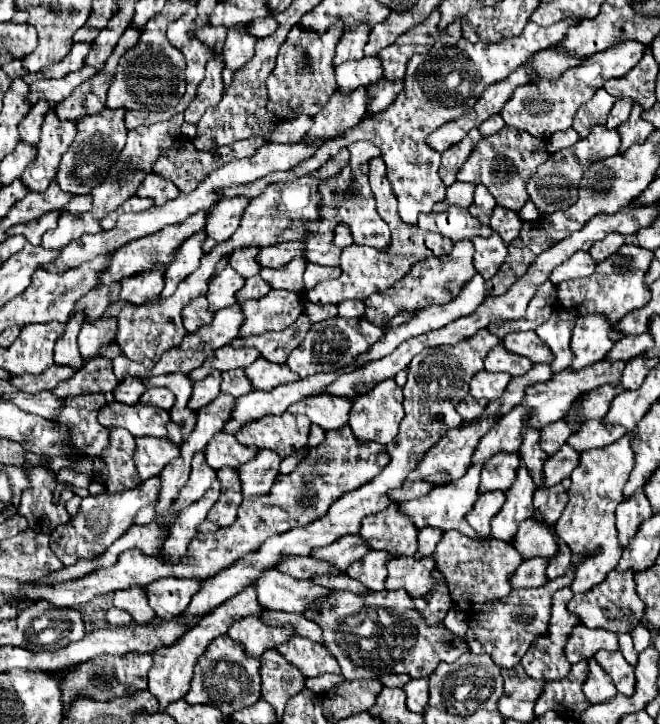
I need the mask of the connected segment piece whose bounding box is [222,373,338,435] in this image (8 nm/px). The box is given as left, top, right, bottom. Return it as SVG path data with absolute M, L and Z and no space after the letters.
M318 373L318 377L308 377L294 381L290 385L278 385L278 389L272 389L268 393L258 393L250 391L248 395L242 395L236 399L230 419L222 427L222 433L226 435L236 435L244 425L256 421L258 417L266 417L270 413L284 413L292 403L308 397L322 393L330 381L334 381L338 373Z

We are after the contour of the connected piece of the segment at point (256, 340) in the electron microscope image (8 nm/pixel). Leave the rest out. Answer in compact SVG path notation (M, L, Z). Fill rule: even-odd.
M300 315L298 321L294 321L294 325L286 327L284 331L276 333L262 333L262 335L252 335L252 337L236 337L230 341L230 347L234 349L242 349L242 347L254 347L260 351L260 355L272 363L280 363L284 365L290 351L294 347L298 347L306 333L310 331L310 321L306 315Z

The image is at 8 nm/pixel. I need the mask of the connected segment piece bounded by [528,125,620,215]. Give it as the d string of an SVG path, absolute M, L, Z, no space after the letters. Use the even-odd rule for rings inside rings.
M594 125L594 129L590 131L588 137L580 139L576 145L556 151L550 155L550 159L546 163L542 163L538 167L538 171L534 173L534 177L530 179L528 185L528 195L534 201L534 205L538 207L540 215L550 215L558 209L568 209L570 205L574 205L576 191L578 191L578 181L580 175L596 161L602 157L612 157L614 153L618 153L620 149L620 133L618 129L608 129L606 125Z

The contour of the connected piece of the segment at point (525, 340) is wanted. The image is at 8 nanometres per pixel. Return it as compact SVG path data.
M516 331L508 333L502 339L502 345L516 355L528 357L532 363L550 363L550 349L546 349L546 343L540 341L540 337L534 331Z

